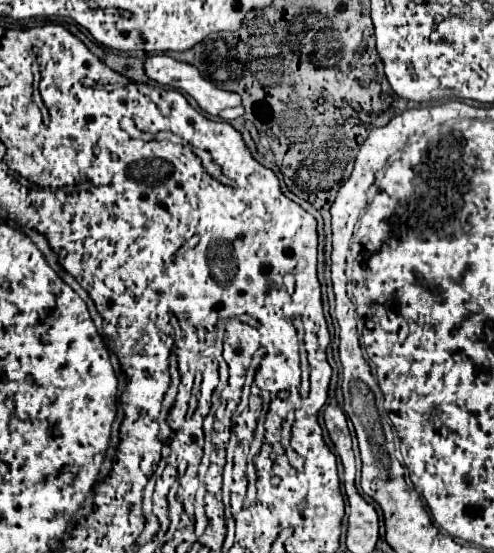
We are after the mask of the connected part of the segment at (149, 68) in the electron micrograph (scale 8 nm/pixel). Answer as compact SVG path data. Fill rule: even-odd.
M168 55L148 57L144 63L144 71L152 81L188 93L210 115L218 115L222 109L238 107L242 103L240 95L222 91L206 81L194 65L176 61Z

